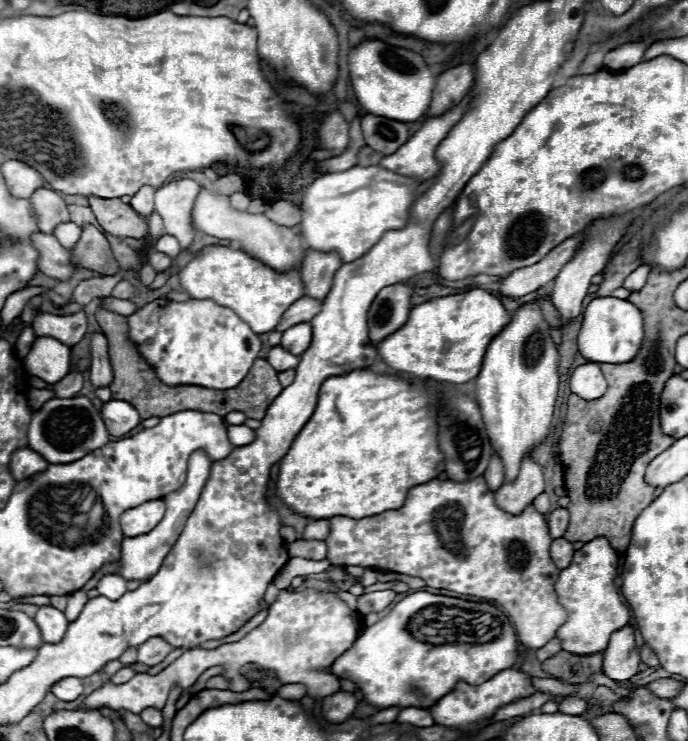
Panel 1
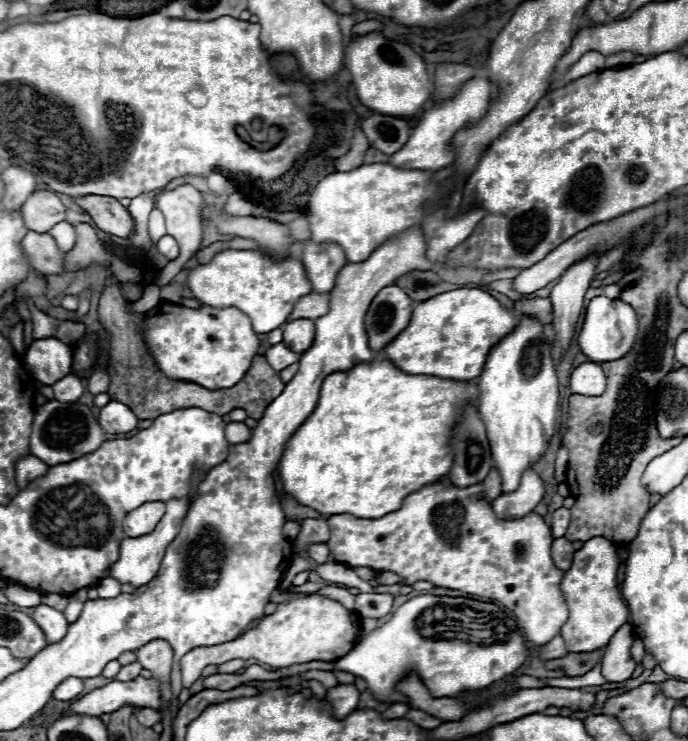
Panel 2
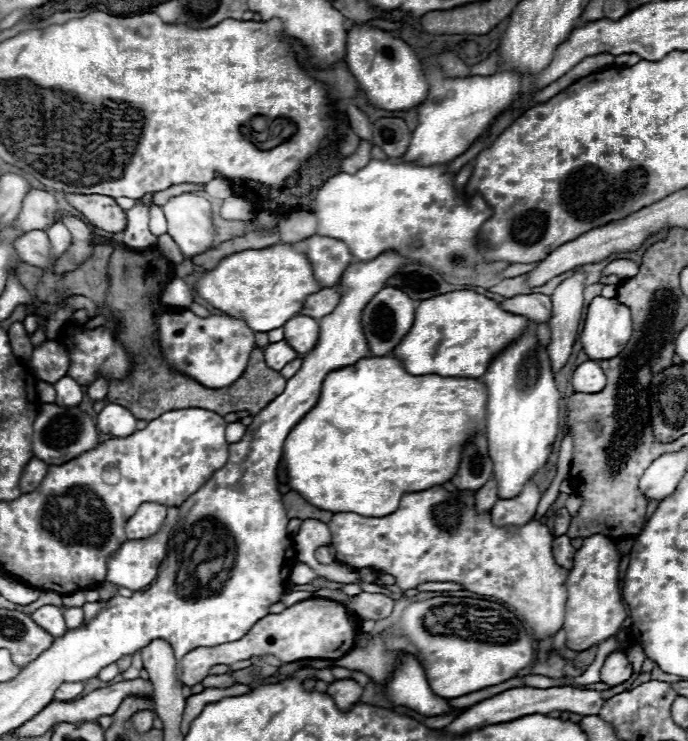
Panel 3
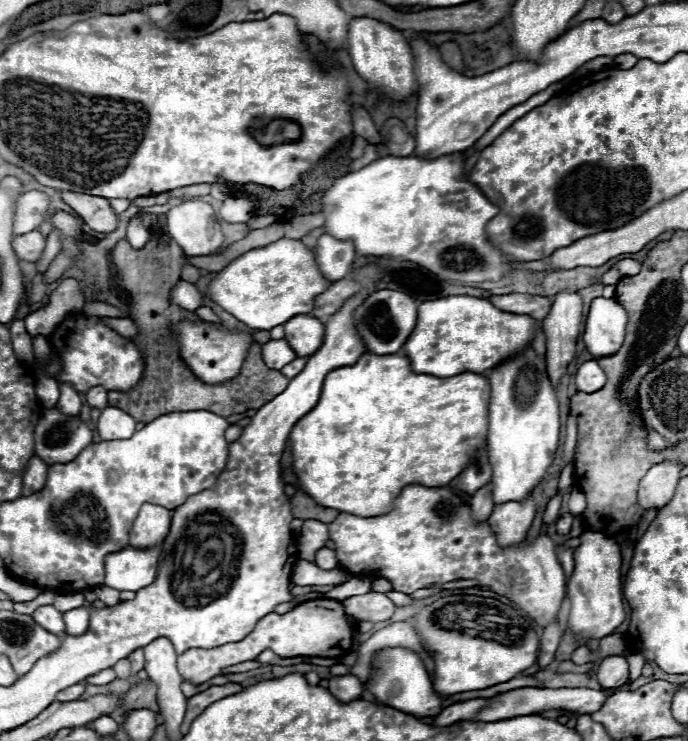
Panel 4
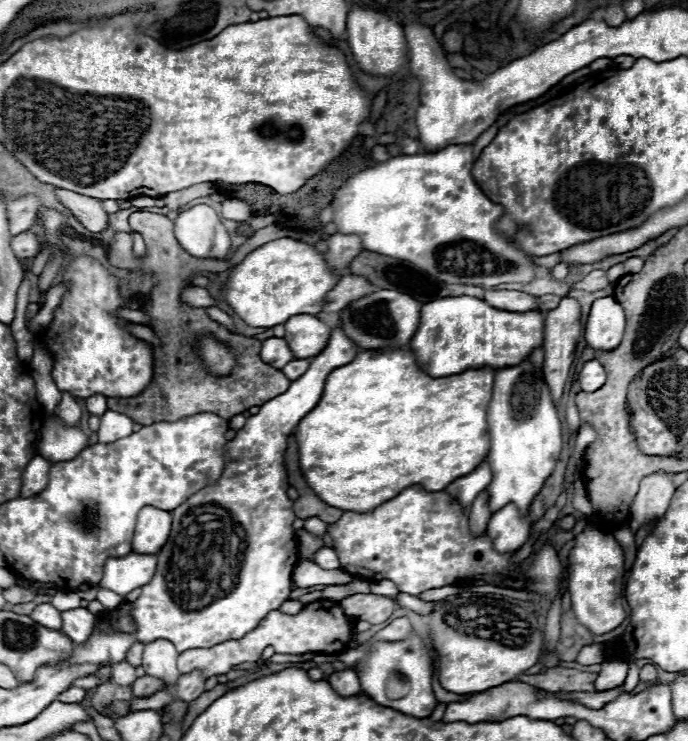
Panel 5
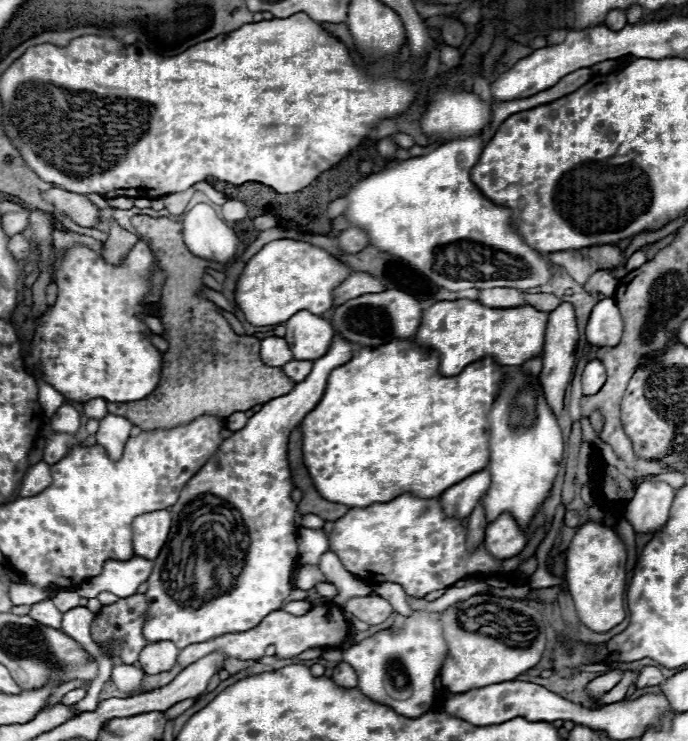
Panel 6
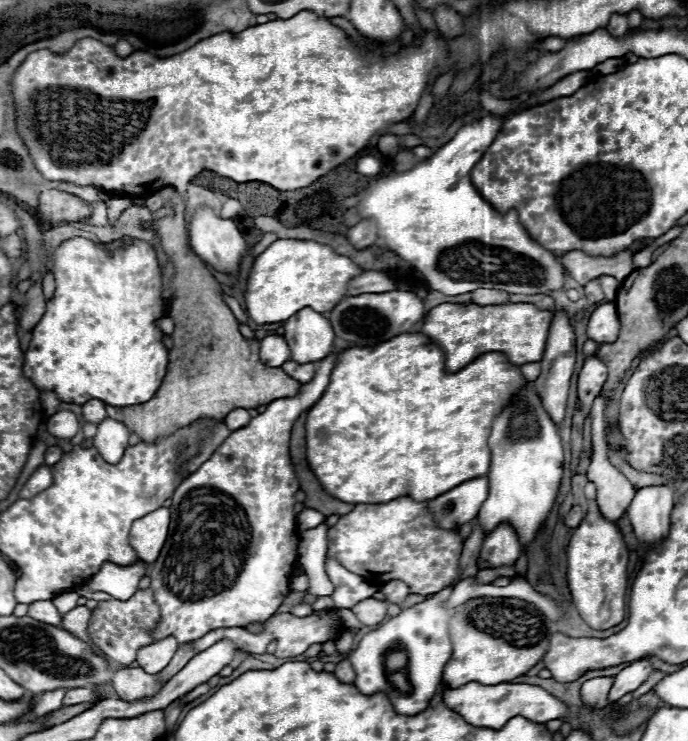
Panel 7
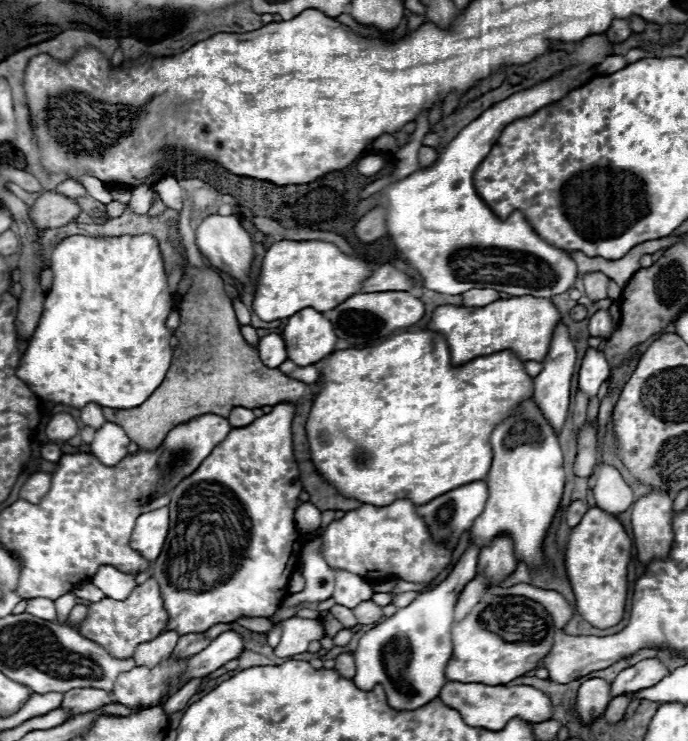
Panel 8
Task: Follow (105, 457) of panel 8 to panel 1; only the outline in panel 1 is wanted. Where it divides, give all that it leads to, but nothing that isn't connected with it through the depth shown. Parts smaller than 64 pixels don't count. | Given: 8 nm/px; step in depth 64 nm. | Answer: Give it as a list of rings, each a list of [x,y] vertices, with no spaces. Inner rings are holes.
[[[110,400],[102,406],[102,420],[106,424],[108,434],[112,436],[122,436],[128,434],[130,430],[134,430],[140,424],[140,416],[134,410],[134,406],[130,406],[124,400]]]

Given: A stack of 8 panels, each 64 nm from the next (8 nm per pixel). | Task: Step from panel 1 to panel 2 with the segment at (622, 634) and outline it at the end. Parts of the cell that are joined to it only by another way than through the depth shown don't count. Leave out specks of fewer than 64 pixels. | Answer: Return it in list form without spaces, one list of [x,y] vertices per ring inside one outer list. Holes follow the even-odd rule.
[[[624,624],[608,642],[604,660],[602,660],[602,676],[606,682],[624,682],[636,670],[636,662],[630,658],[630,646],[634,642],[632,626]]]

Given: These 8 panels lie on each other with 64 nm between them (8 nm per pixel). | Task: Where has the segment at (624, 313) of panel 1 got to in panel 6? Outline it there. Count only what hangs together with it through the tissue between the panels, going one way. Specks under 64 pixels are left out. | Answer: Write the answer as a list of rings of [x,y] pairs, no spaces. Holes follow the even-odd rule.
[[[612,298],[600,300],[588,320],[586,338],[594,346],[614,346],[622,336],[622,318]]]

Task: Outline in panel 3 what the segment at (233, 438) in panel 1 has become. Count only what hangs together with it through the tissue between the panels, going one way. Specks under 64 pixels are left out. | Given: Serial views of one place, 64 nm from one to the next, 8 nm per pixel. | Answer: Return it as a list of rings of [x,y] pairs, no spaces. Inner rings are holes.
[[[234,422],[234,424],[228,424],[226,428],[226,440],[228,442],[238,442],[246,432],[246,426],[242,426],[240,422]]]

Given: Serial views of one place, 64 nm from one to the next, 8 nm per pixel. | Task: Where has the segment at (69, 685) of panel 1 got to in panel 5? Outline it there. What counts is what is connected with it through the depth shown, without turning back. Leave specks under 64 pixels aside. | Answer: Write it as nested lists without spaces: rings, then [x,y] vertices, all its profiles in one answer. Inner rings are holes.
[[[68,688],[68,690],[64,690],[58,696],[58,700],[66,702],[66,704],[76,704],[76,702],[82,702],[84,696],[86,696],[86,690],[82,690],[82,688]]]

